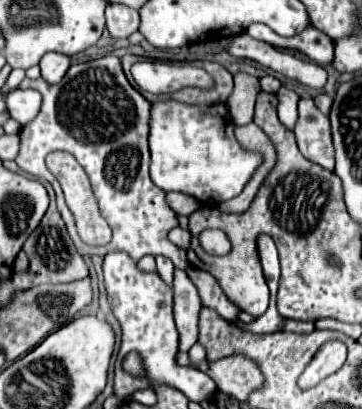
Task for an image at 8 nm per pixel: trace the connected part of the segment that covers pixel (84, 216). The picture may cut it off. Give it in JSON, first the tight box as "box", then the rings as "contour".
{"box":[46,152,112,246],"contour":[[[52,152],[46,156],[46,166],[56,176],[56,180],[60,182],[60,186],[64,190],[66,204],[68,204],[70,212],[74,214],[78,236],[82,238],[82,242],[95,246],[109,243],[112,238],[112,230],[106,224],[106,220],[100,216],[100,210],[96,208],[96,198],[92,196],[92,188],[88,184],[88,178],[84,176],[84,168],[80,168],[80,164],[76,164],[76,158],[68,156],[68,152]]]}

